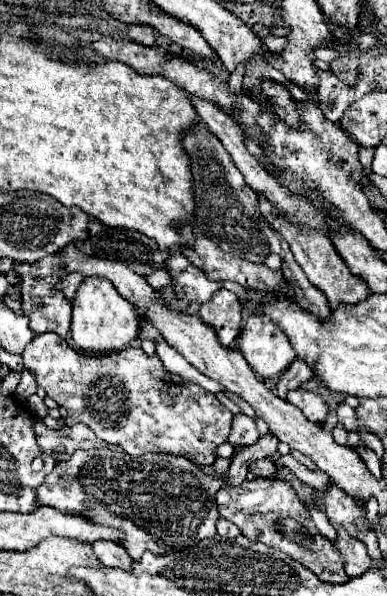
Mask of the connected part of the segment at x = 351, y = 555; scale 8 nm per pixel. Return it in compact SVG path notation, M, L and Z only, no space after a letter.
M343 527L337 529L337 539L333 541L333 547L341 553L345 573L349 577L363 575L367 569L371 569L371 559L367 555L365 545L359 539L351 537Z

